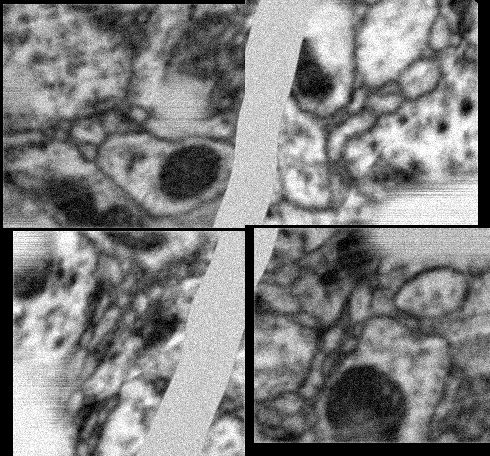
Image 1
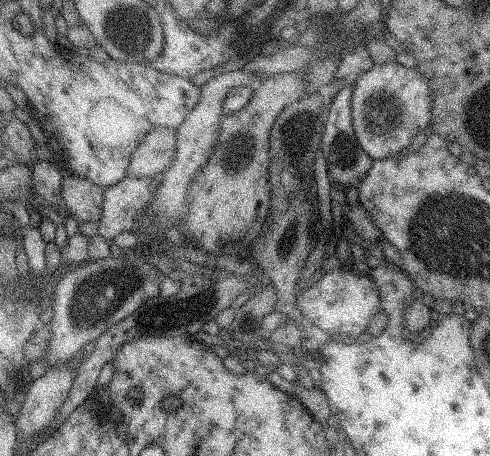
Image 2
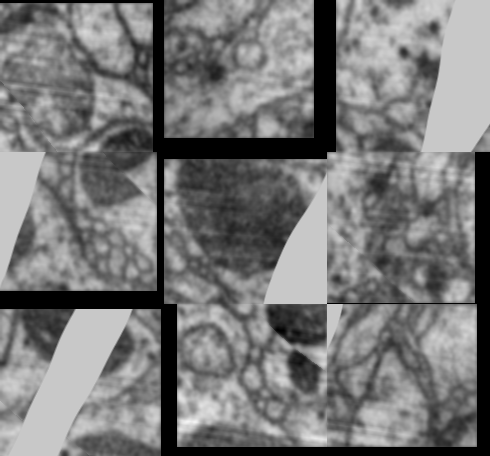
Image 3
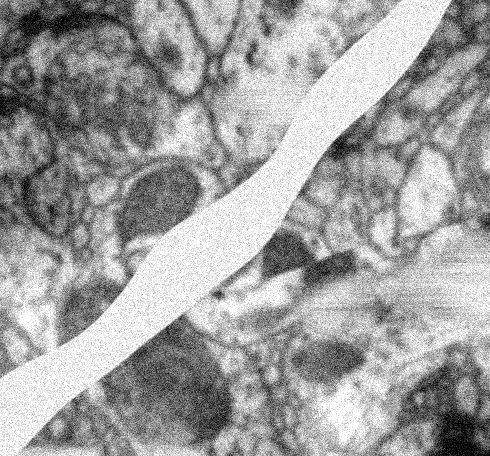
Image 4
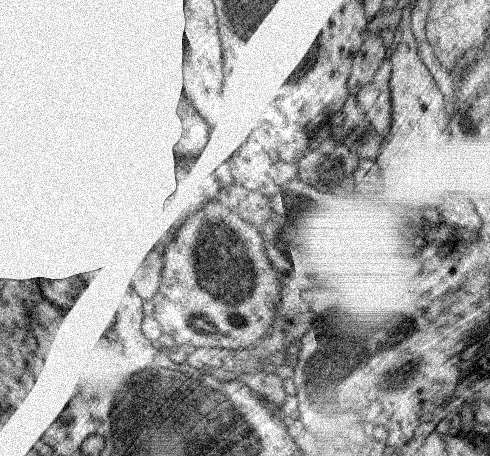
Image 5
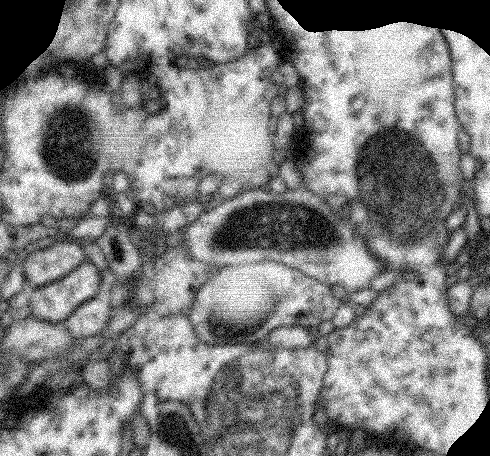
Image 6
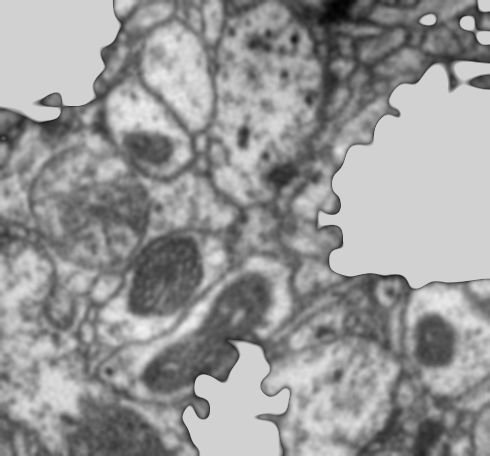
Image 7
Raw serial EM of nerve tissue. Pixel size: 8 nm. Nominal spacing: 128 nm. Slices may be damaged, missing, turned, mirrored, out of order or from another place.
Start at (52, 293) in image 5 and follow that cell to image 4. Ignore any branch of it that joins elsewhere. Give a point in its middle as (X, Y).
(105, 113)

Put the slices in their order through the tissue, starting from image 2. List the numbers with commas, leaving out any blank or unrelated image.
2, 1, 6, 7, 4, 3, 5

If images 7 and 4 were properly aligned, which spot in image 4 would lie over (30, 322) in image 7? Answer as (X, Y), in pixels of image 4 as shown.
(21, 214)

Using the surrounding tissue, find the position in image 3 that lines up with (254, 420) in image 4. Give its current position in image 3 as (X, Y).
(65, 244)

